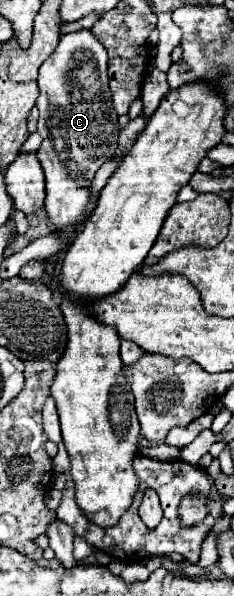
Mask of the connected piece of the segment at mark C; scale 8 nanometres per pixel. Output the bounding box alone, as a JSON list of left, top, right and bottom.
[38,30,120,236]

